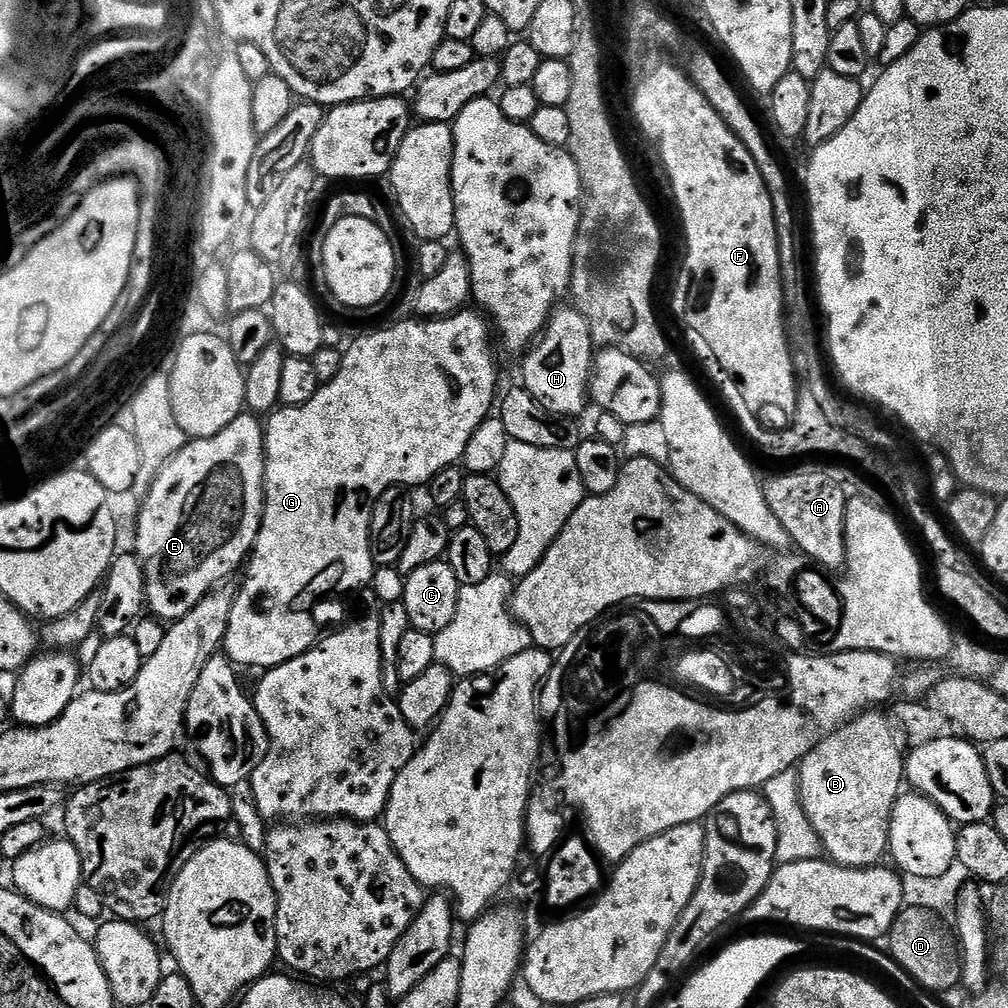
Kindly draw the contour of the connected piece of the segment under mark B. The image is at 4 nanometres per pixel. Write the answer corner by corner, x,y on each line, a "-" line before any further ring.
865,710
853,716
852,719
841,726
837,732
826,737
825,740
823,740
822,743
805,758
805,760
801,760
798,765
801,805
805,810
806,818
809,819
810,826
817,832
823,855
831,860
832,863
841,864
847,868
871,868
879,865
881,861
883,861
880,860
883,856
885,859
886,853
888,852
888,827
892,821
892,811
896,805
896,799
902,794
903,788
900,787
905,787
906,784
906,777
904,775
904,761
906,756
903,751
900,753
901,741
894,731
893,721
889,719
889,717
888,721
880,712
883,711

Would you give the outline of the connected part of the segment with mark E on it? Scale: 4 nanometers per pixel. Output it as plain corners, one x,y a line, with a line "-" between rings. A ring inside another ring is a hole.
241,414
226,426
226,430
218,430
210,438
201,440
189,439
184,445
184,449
170,461
164,469
156,476
154,486
148,491
148,496
139,505
140,517
136,520
136,549
134,555
144,567
144,599
146,608
155,619
161,622
171,622
180,620
202,598
206,598
214,591
217,591
225,583
227,576
232,576
236,572
236,567
243,565
249,559
250,553
256,547
256,536
260,533
260,519
264,517
264,434
266,428
261,417
256,414

